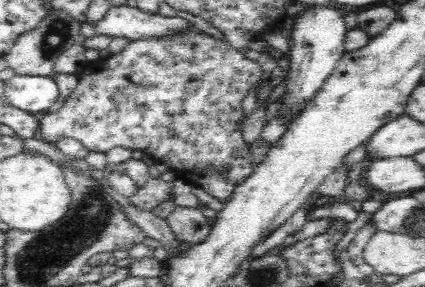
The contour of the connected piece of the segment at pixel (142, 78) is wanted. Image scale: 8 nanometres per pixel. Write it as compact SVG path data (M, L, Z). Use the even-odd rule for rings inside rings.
M190 24L191 27L187 31L175 32L175 35L167 37L149 37L149 39L132 40L121 53L117 55L103 58L103 65L101 67L95 67L93 71L88 73L80 72L81 78L77 87L69 93L67 101L58 111L45 112L36 114L38 119L38 131L37 136L39 139L45 142L49 142L55 145L56 141L59 141L62 137L73 137L79 141L89 150L105 154L109 149L123 146L132 150L140 149L146 154L146 158L151 162L163 163L173 171L178 178L186 180L192 186L201 187L205 193L209 193L213 199L221 201L221 203L227 203L229 199L235 193L237 185L245 183L245 179L249 179L251 175L256 171L261 163L265 162L265 159L269 156L269 151L272 151L275 147L275 143L267 142L261 138L261 135L253 143L253 145L247 145L245 139L243 139L243 99L249 95L249 91L253 87L257 87L265 75L263 67L256 61L249 59L244 53L238 51L235 47L231 47L229 43L225 41L219 41L203 31L199 31L197 27Z

